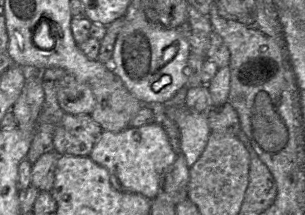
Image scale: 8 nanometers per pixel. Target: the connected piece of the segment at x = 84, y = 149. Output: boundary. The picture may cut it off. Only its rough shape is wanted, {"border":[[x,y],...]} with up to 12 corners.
{"border":[[64,113],[54,150],[89,156],[102,131],[91,115]]}

